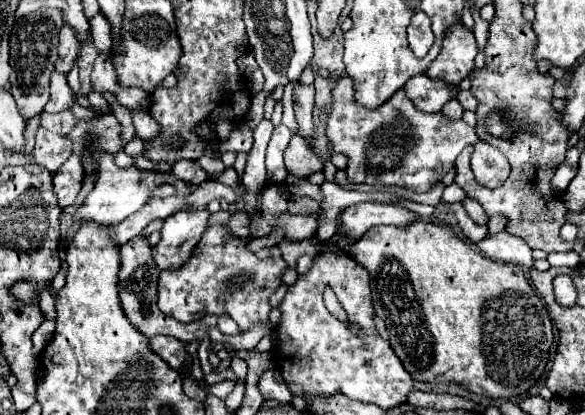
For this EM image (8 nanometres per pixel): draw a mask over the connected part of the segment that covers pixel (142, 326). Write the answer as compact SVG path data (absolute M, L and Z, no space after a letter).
M135 236L127 244L121 246L121 270L119 270L119 296L121 296L121 306L125 308L127 318L135 328L139 328L145 336L173 336L185 344L189 342L203 342L209 340L209 328L215 326L218 317L215 315L205 315L201 320L193 324L181 324L177 320L171 320L157 308L157 264L153 264L153 246L149 244L147 236Z

